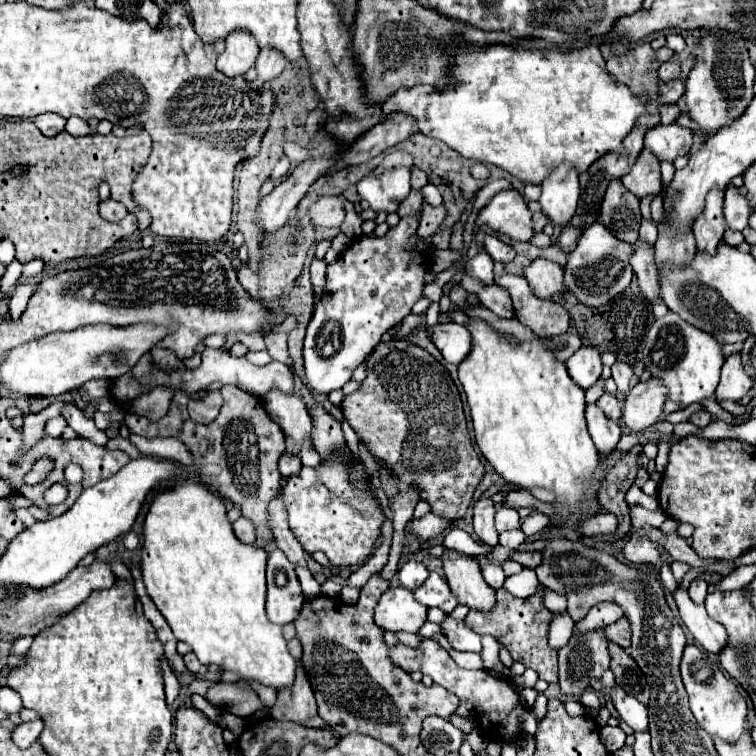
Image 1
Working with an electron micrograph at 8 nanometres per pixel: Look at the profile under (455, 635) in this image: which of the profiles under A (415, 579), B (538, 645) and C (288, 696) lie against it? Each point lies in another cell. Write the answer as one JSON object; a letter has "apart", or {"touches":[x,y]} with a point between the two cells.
{"A":"apart","B":{"touches":[470,628]},"C":"apart"}

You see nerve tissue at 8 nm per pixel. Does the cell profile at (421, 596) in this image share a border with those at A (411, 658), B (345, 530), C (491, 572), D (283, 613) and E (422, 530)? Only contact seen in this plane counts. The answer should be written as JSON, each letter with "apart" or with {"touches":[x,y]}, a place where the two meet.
{"A":"apart","B":"apart","C":"apart","D":"apart","E":"apart"}

